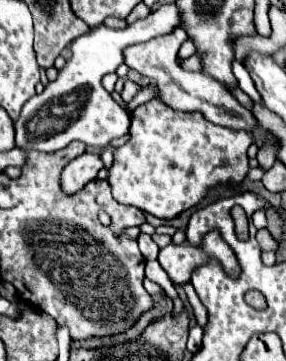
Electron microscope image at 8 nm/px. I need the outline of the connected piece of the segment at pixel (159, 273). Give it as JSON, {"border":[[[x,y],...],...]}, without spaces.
{"border":[[[157,260],[146,262],[145,277],[159,284],[170,299],[174,300],[178,297],[174,284]]]}

